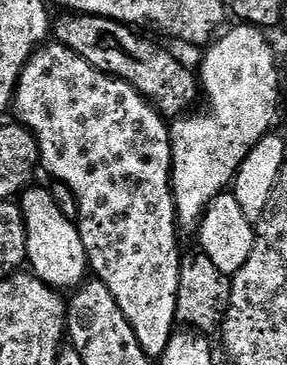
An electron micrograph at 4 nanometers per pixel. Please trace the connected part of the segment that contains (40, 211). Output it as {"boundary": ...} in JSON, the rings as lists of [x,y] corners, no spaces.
{"boundary":[[[38,184],[22,191],[20,205],[26,229],[26,262],[29,269],[44,284],[59,292],[77,291],[88,278],[88,263],[84,240],[80,236],[75,219],[62,211],[62,206]]]}

